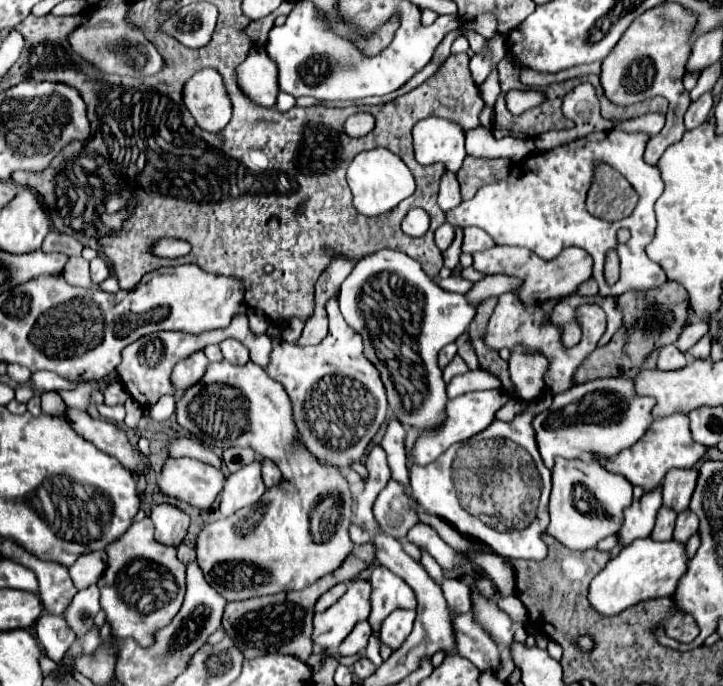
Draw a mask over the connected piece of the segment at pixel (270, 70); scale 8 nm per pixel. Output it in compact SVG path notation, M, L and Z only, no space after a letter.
M254 47L248 59L236 69L236 79L240 87L260 105L272 107L278 97L278 67L268 59L262 47Z

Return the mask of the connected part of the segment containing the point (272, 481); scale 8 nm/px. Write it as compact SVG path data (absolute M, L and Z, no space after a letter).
M260 459L260 471L262 471L262 481L266 487L278 485L280 483L280 471L274 461L270 459Z

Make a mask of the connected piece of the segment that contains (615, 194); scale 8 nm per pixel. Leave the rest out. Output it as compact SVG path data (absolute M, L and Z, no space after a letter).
M604 163L596 165L586 197L586 207L592 215L608 221L624 219L634 211L636 201L638 195L634 187L626 179L622 179L616 169Z

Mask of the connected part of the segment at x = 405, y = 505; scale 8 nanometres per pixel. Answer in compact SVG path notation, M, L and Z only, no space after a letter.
M394 479L378 495L374 503L374 517L378 519L382 533L396 537L398 541L404 541L406 533L420 521L418 505L408 497L404 485Z

